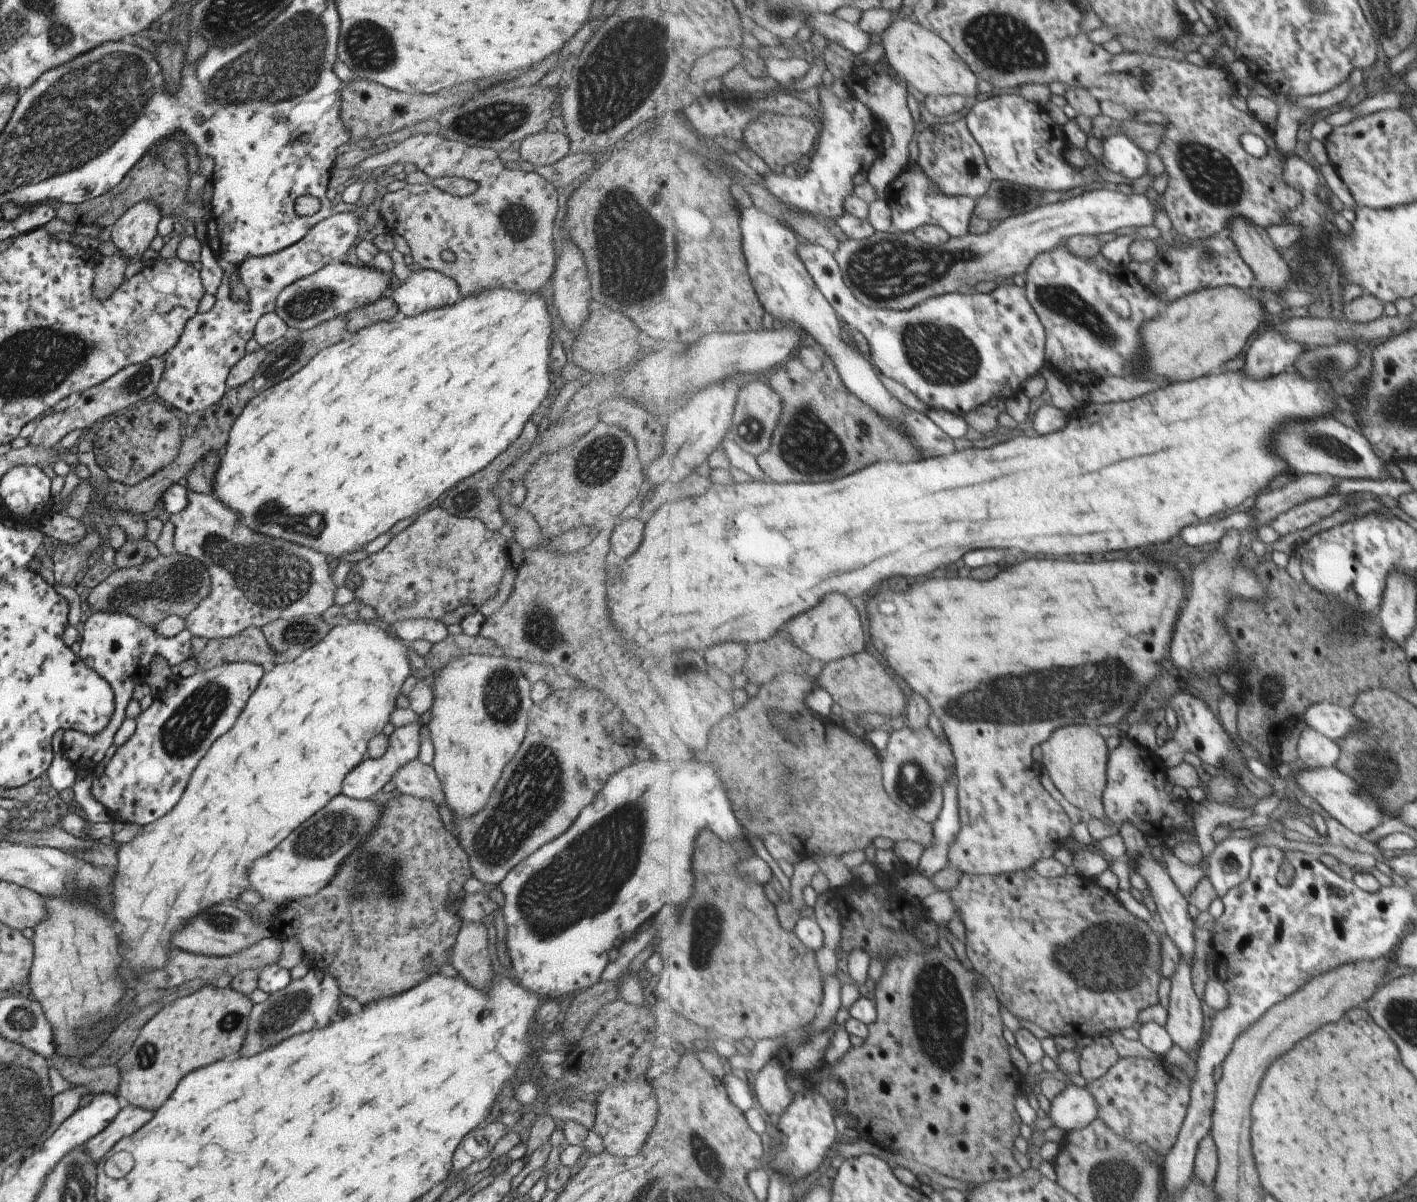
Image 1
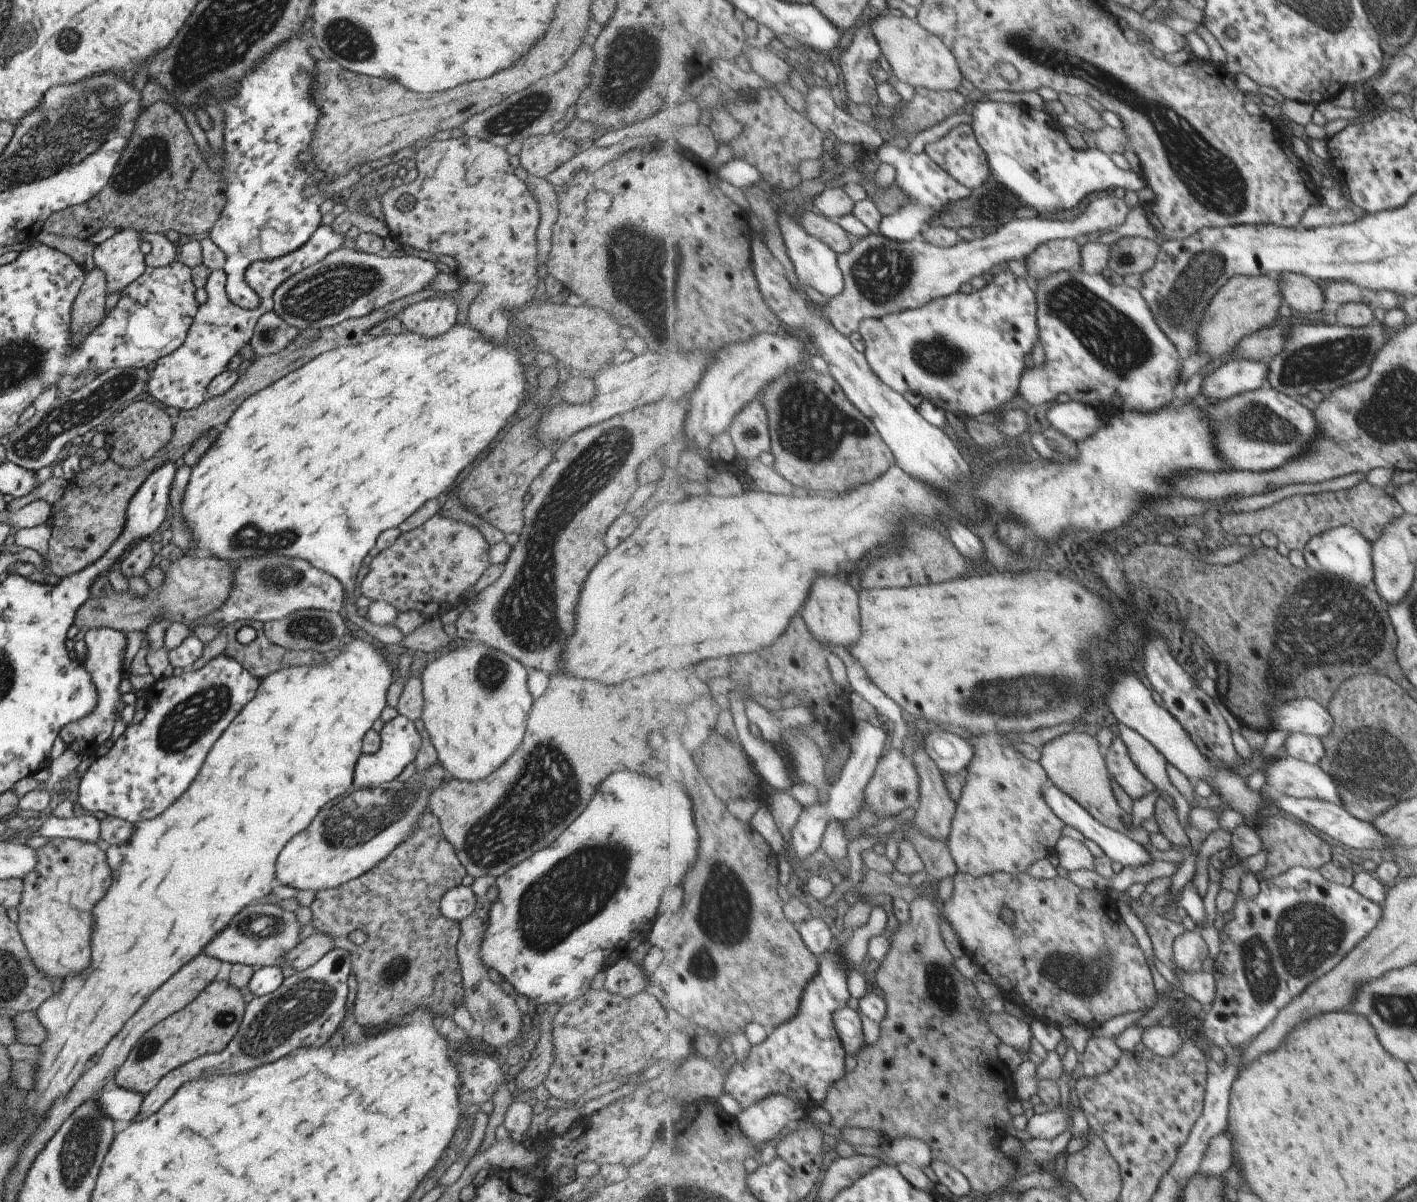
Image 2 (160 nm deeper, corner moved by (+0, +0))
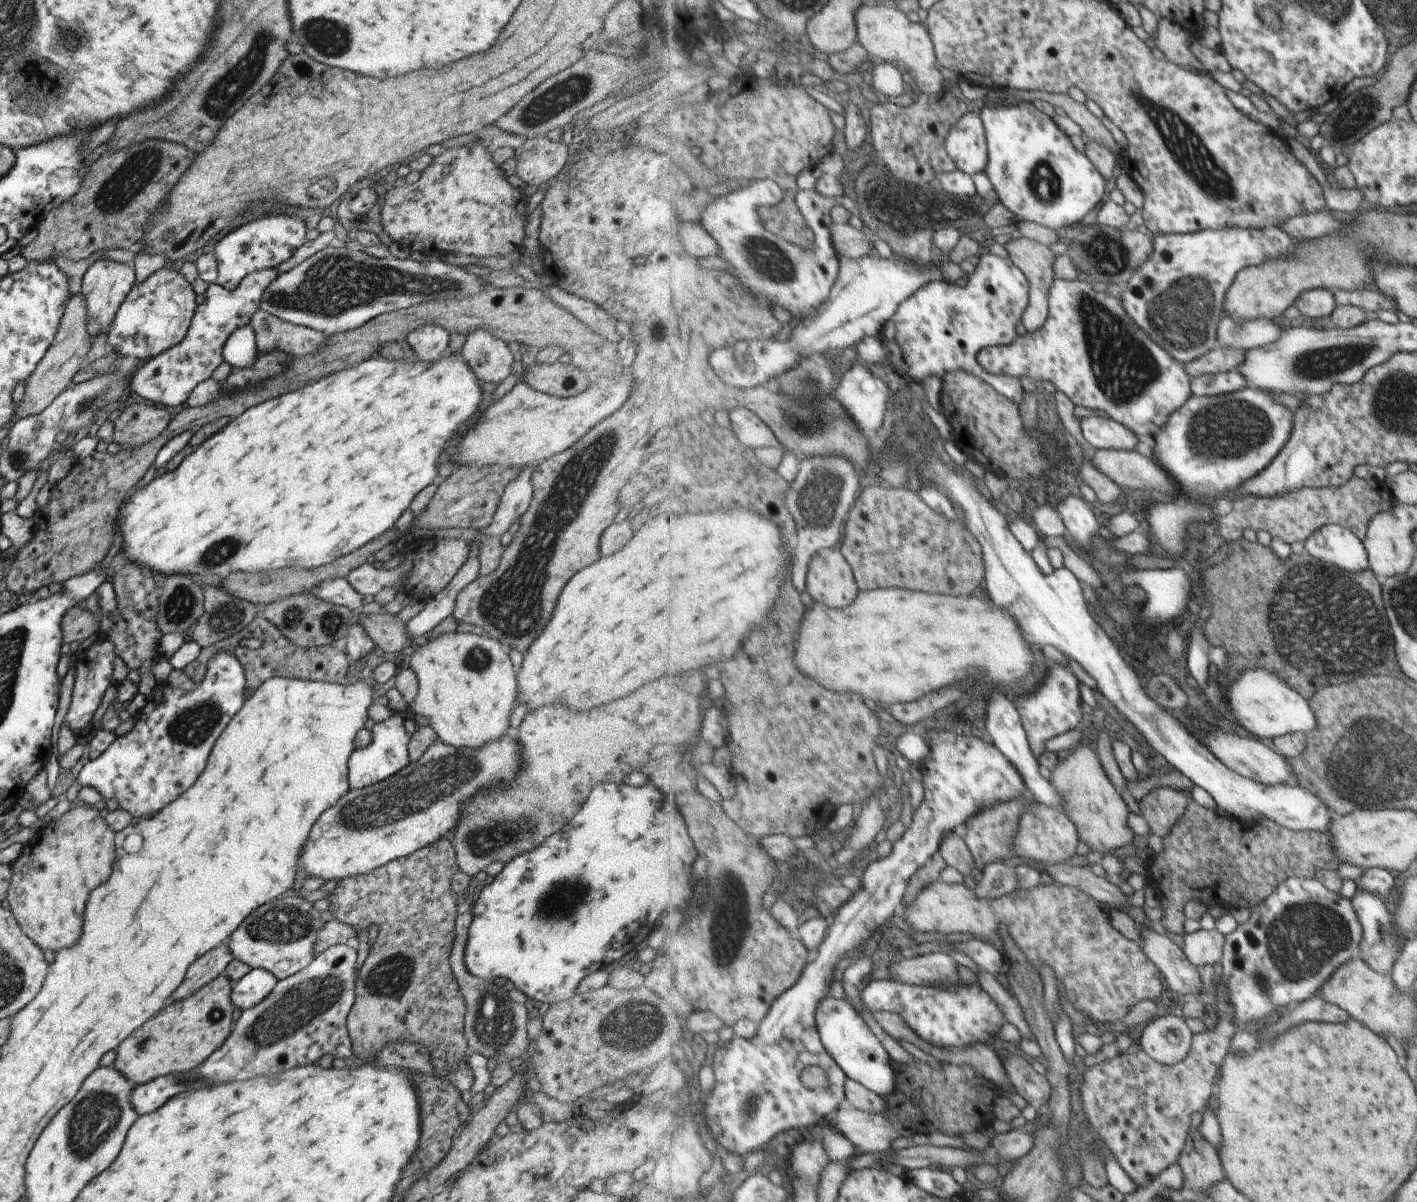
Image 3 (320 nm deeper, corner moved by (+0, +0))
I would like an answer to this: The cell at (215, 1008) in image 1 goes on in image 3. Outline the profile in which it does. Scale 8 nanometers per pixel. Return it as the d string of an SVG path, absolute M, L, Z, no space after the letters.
M220 975L192 996L164 1008L158 1016L146 1022L138 1034L132 1034L122 1042L116 1058L118 1073L136 1086L159 1077L188 1072L202 1064L210 1054L222 1047L232 1031L232 1016L236 1006L232 1004L230 994L232 983L228 977Z

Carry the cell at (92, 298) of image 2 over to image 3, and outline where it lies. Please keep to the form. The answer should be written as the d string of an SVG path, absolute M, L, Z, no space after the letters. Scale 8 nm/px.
M75 294L67 302L64 315L60 322L60 328L58 328L58 332L55 334L54 344L50 346L48 352L44 354L44 358L42 358L41 362L38 362L36 370L26 380L24 398L22 398L20 404L15 404L14 416L10 420L10 424L4 426L4 428L10 430L20 418L40 414L46 406L50 406L54 402L54 398L57 398L58 394L61 394L73 379L79 379L82 373L82 366L91 346L92 336L88 334L86 300L82 298L82 294Z

